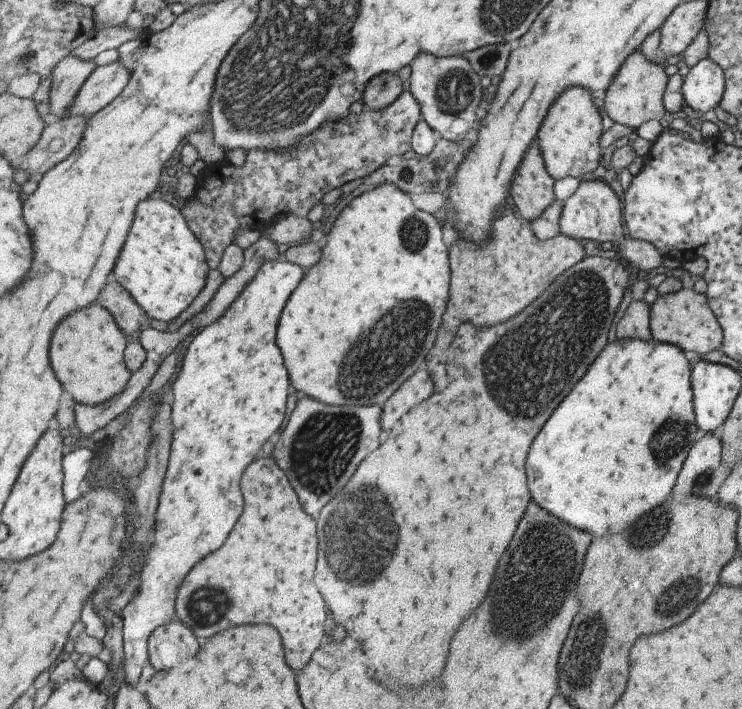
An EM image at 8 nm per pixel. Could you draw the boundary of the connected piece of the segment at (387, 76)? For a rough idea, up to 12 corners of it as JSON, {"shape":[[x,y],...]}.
{"shape":[[382,73],[367,84],[369,110],[391,106],[403,90],[397,73]]}

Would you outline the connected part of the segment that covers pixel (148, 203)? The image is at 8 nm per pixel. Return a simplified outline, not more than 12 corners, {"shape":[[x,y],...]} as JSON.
{"shape":[[139,204],[112,274],[152,319],[197,300],[209,269],[181,209]]}

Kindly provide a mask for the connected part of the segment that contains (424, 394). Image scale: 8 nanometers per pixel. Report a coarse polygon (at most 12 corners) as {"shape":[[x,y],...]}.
{"shape":[[419,370],[385,404],[383,430],[435,394],[427,370]]}

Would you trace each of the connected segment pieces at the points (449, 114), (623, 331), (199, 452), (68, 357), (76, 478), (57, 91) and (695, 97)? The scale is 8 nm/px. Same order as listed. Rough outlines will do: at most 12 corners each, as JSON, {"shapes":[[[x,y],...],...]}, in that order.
{"shapes":[[[421,52],[409,90],[457,141],[477,128],[486,84],[464,55]],[[633,300],[619,321],[619,338],[654,339],[651,307]],[[266,262],[186,348],[124,682],[227,542],[287,420],[277,326],[309,268]],[[98,303],[55,332],[51,360],[76,402],[125,392],[129,338]],[[77,448],[64,456],[63,496],[75,502],[97,451]],[[69,54],[52,75],[51,115],[69,114],[95,60]],[[708,57],[683,83],[695,114],[713,111],[725,93],[725,74]]]}

